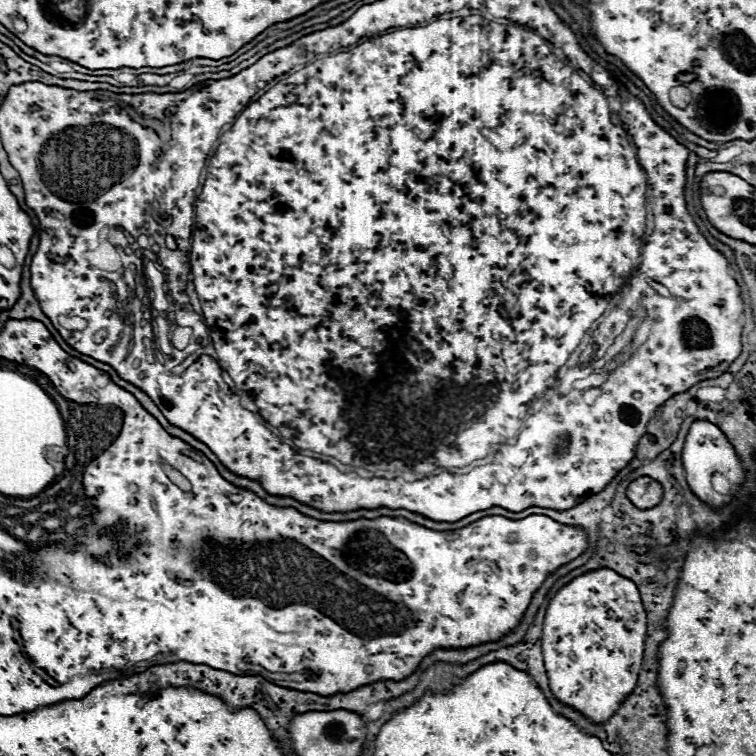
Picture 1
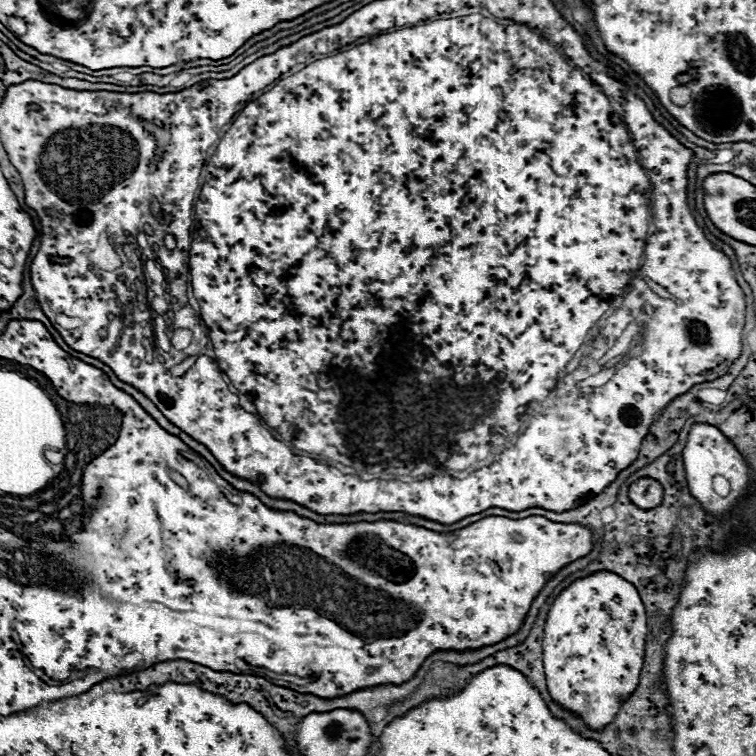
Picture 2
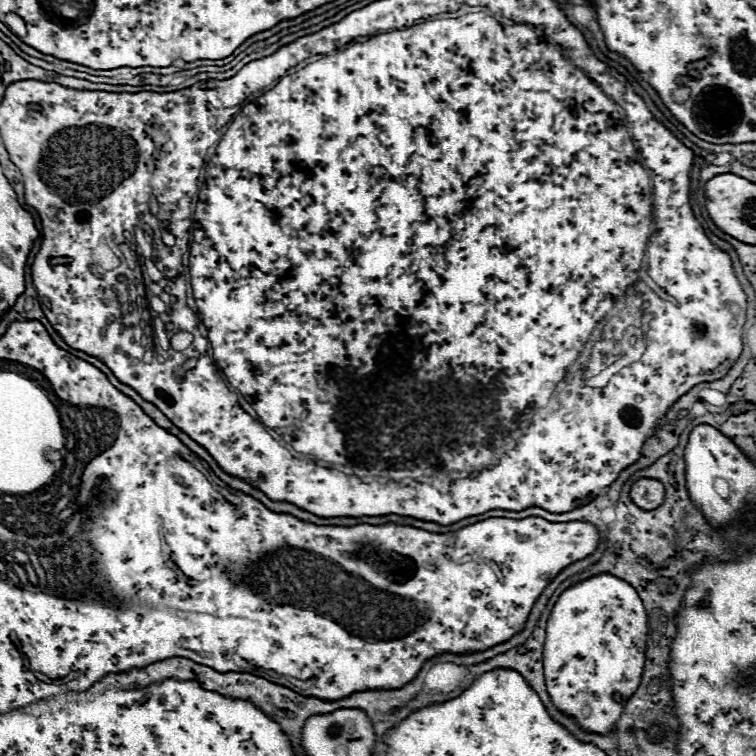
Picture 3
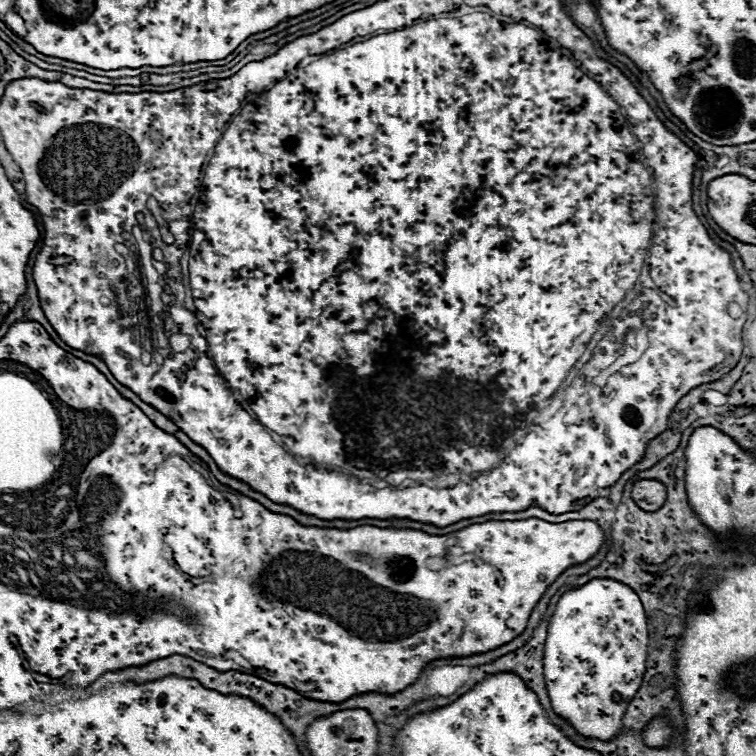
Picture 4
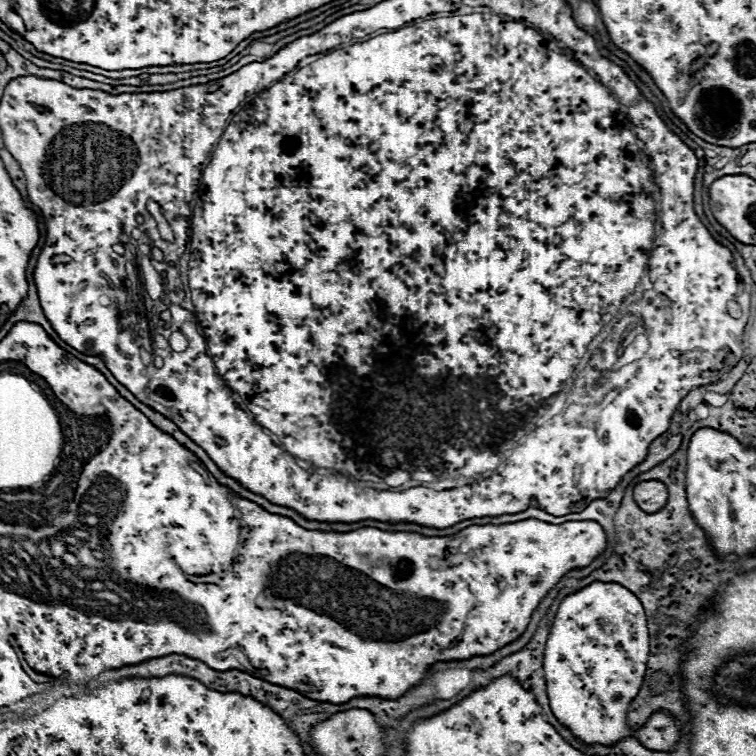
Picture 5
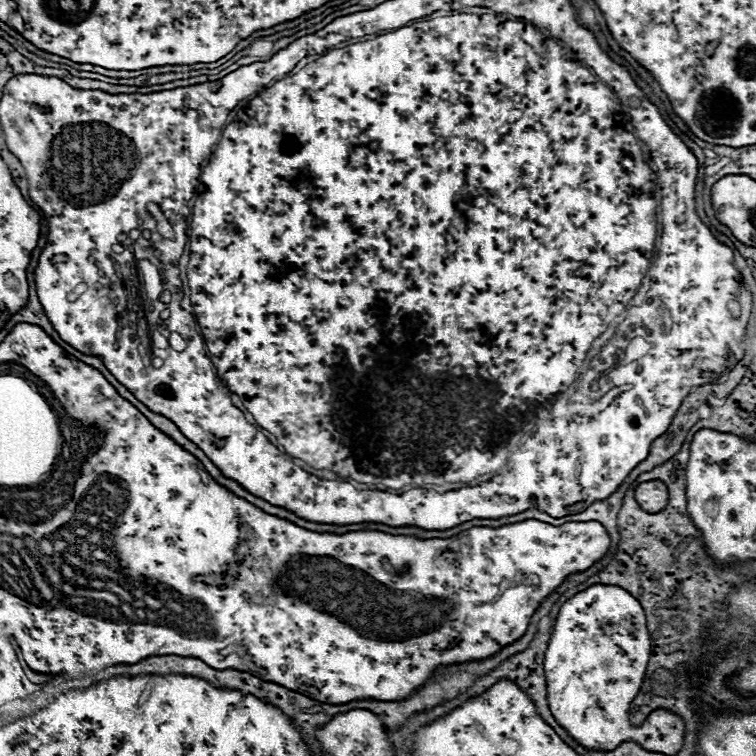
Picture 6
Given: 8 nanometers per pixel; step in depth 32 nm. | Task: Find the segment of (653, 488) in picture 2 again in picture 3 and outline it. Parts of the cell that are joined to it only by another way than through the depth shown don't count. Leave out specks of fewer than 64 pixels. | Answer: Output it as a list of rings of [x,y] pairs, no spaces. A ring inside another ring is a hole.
[[[642,478],[642,480],[638,480],[638,482],[632,484],[630,498],[642,510],[658,508],[662,504],[662,500],[664,500],[664,486],[658,480]]]

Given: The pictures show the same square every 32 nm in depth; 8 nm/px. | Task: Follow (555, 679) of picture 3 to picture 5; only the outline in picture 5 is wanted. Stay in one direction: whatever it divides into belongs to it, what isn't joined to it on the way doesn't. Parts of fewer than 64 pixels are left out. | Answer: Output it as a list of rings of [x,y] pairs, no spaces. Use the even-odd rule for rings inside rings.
[[[592,582],[578,592],[564,596],[552,620],[544,650],[544,674],[554,716],[560,722],[566,722],[566,726],[572,728],[572,732],[586,744],[612,744],[622,740],[622,736],[630,736],[632,732],[626,726],[626,708],[638,694],[640,680],[646,672],[646,660],[646,614],[640,600],[628,588],[616,582]]]

